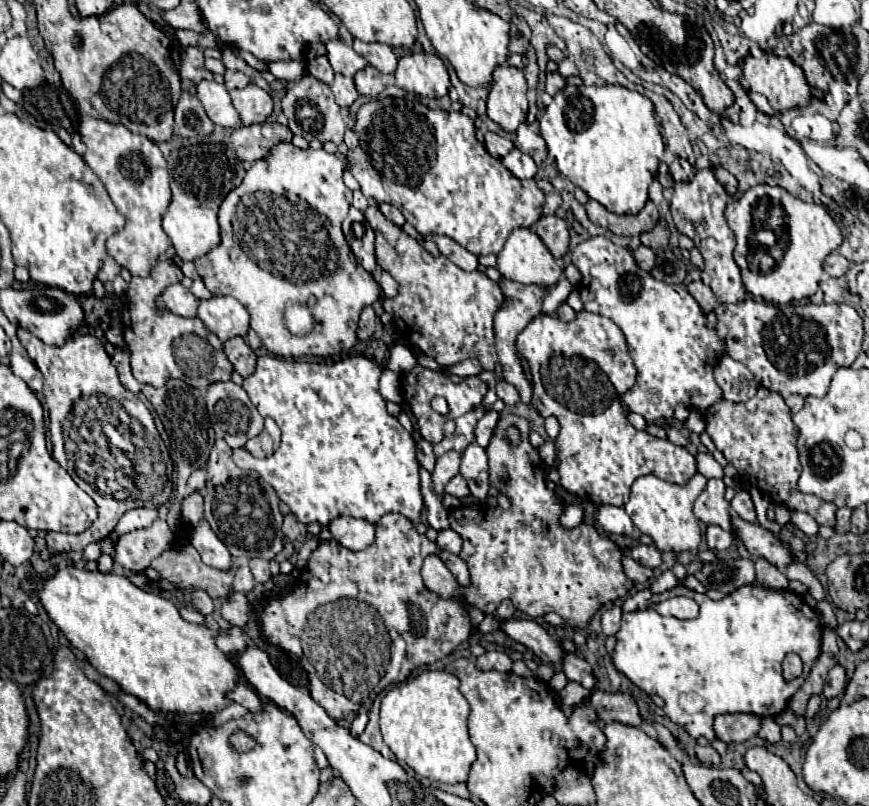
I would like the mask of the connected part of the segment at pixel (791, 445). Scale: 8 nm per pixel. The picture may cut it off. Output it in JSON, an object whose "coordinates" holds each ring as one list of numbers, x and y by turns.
{"coordinates":[[759,387,757,395,747,403,721,399,705,411,705,423,705,431,713,439,717,451,721,451,725,459,739,471,739,475,747,477,753,487,757,487,773,503,781,503,791,511,805,511,819,525,835,527,837,505,815,495,805,495,797,489,797,477,801,473,801,463,797,455,799,431,793,425,791,411,779,393]]}

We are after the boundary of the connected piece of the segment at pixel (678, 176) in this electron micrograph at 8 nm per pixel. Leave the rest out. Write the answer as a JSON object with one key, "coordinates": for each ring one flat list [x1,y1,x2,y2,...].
{"coordinates":[[675,159,669,165,669,172,675,182,689,181,694,176,693,166,685,159]]}

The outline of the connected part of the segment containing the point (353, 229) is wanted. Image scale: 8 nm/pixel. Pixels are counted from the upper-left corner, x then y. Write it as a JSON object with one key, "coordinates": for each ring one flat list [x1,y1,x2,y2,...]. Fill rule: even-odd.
{"coordinates":[[355,207,349,209,349,215,343,221,343,235,351,247,357,263,363,265,365,271,373,273,377,267,375,249,373,249,375,235,373,235,373,229,369,227,367,219,363,217,363,213,359,209,355,209]]}

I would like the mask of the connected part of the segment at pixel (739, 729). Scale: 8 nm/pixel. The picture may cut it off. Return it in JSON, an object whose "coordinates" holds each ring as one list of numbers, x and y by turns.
{"coordinates":[[725,713,715,717,715,733,725,743,743,743,757,735,761,717,753,713]]}

